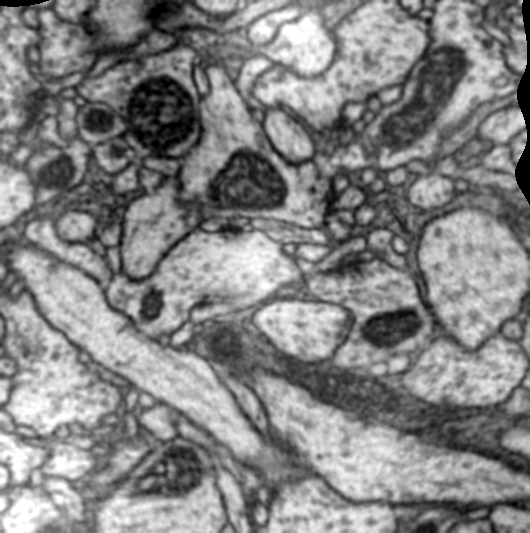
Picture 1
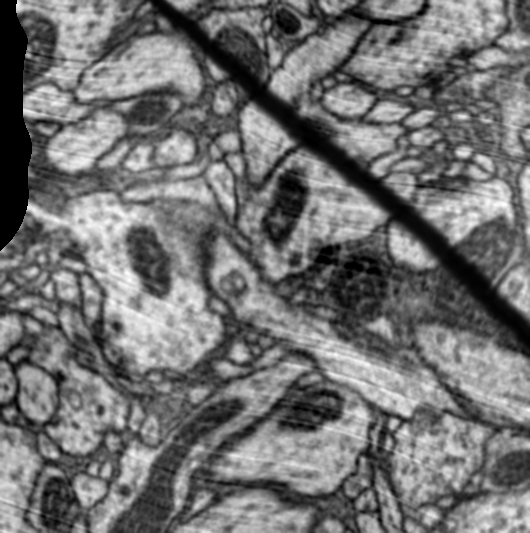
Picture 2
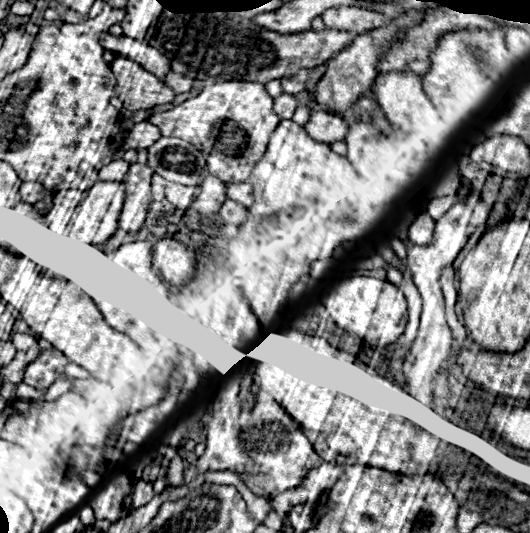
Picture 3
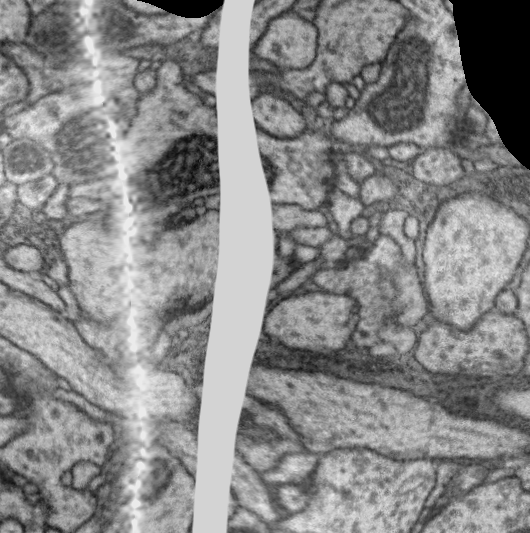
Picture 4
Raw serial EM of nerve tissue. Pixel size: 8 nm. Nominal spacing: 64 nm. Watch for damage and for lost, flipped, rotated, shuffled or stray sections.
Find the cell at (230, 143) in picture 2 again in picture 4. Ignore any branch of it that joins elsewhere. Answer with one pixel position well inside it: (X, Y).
(58, 273)

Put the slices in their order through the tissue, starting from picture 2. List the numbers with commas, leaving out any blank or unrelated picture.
2, 1, 4, 3

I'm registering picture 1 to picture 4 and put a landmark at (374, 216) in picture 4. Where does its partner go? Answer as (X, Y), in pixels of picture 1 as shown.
(365, 237)

